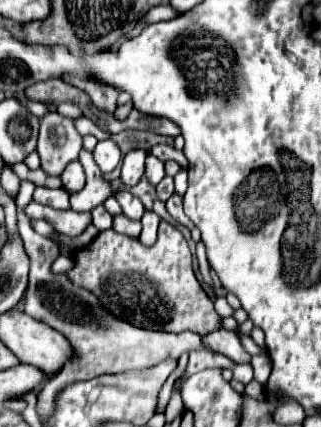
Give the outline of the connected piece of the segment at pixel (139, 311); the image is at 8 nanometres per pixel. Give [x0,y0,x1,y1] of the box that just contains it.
[65,220,221,334]

